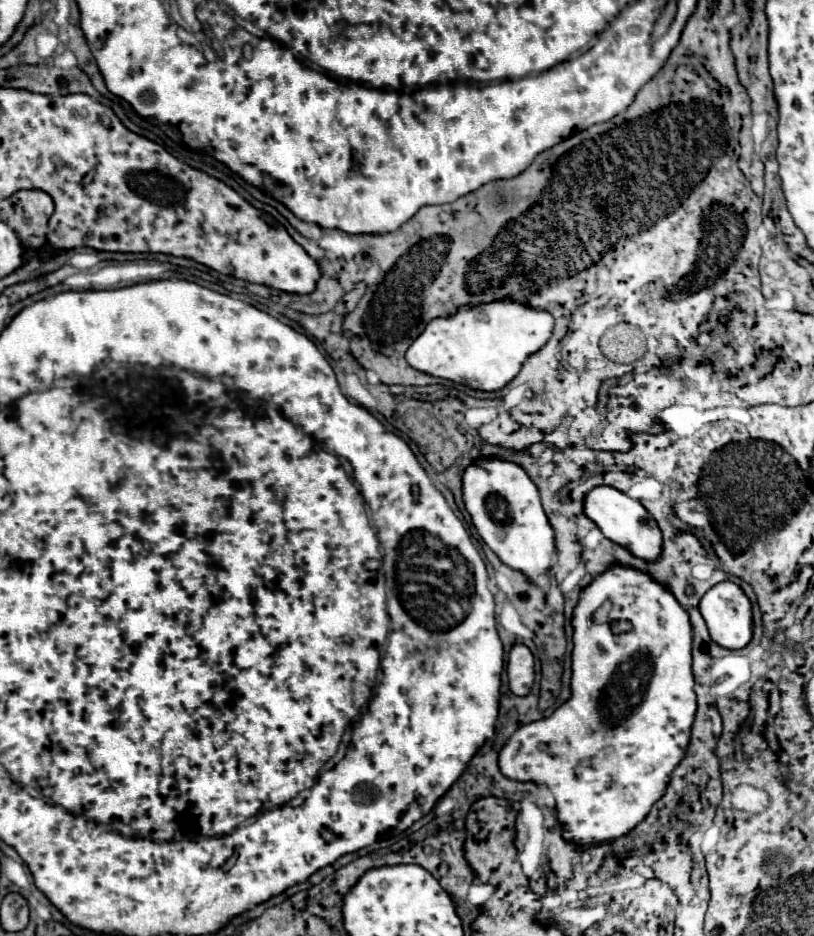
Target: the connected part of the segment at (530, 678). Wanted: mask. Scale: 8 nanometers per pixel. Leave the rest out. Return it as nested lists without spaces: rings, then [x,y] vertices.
[[[514,645],[506,667],[510,691],[514,695],[528,695],[534,683],[534,657],[526,645]]]

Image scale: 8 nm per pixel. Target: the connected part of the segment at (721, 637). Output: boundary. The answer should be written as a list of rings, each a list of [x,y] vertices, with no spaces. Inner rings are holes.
[[[724,581],[724,583],[714,585],[700,599],[698,609],[700,609],[700,613],[708,625],[708,633],[712,637],[712,641],[718,643],[720,647],[742,649],[750,643],[750,639],[752,639],[752,609],[750,609],[748,597],[744,595],[744,591],[736,583]]]

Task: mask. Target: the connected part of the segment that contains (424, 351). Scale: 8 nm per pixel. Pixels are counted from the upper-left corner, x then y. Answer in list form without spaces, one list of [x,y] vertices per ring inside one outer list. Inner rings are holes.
[[[512,299],[460,309],[452,317],[440,317],[426,325],[424,333],[410,345],[410,349],[406,353],[408,365],[414,367],[416,371],[428,373],[432,377],[448,379],[454,383],[462,383],[476,391],[498,391],[498,389],[506,387],[518,375],[518,371],[522,369],[522,363],[532,353],[536,353],[538,349],[542,349],[548,343],[548,339],[552,335],[552,327],[554,327],[554,319],[548,311],[538,311],[528,305],[516,303]]]

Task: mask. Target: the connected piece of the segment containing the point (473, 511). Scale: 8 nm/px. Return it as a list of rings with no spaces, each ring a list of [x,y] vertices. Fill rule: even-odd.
[[[480,459],[464,473],[464,503],[484,543],[510,569],[520,571],[528,581],[548,573],[556,555],[554,529],[542,509],[540,495],[526,471],[510,461]]]

